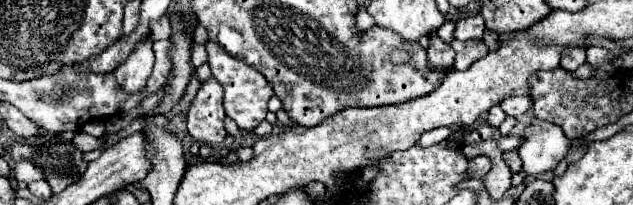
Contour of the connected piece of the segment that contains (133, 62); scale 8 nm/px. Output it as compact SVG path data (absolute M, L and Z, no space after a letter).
M148 34L146 38L142 38L136 44L136 50L132 50L132 54L116 68L116 80L118 84L126 90L126 92L140 92L148 80L148 76L152 74L154 68L154 50L152 50L152 34Z

